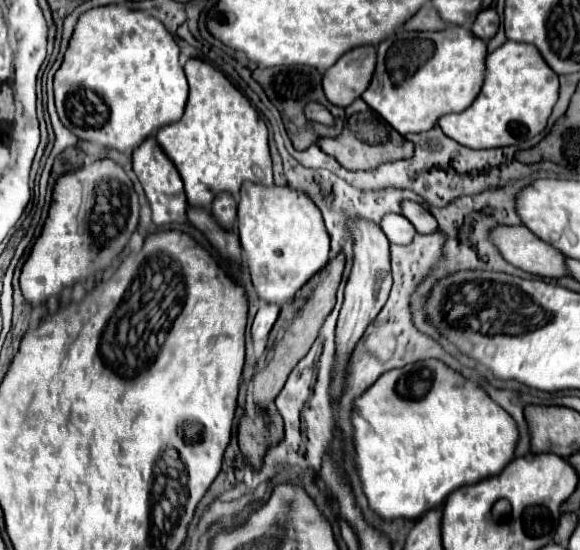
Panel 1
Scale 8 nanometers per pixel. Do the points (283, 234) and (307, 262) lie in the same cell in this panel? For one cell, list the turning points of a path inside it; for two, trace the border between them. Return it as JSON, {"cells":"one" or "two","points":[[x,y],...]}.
{"cells":"one","points":[[296,247]]}

